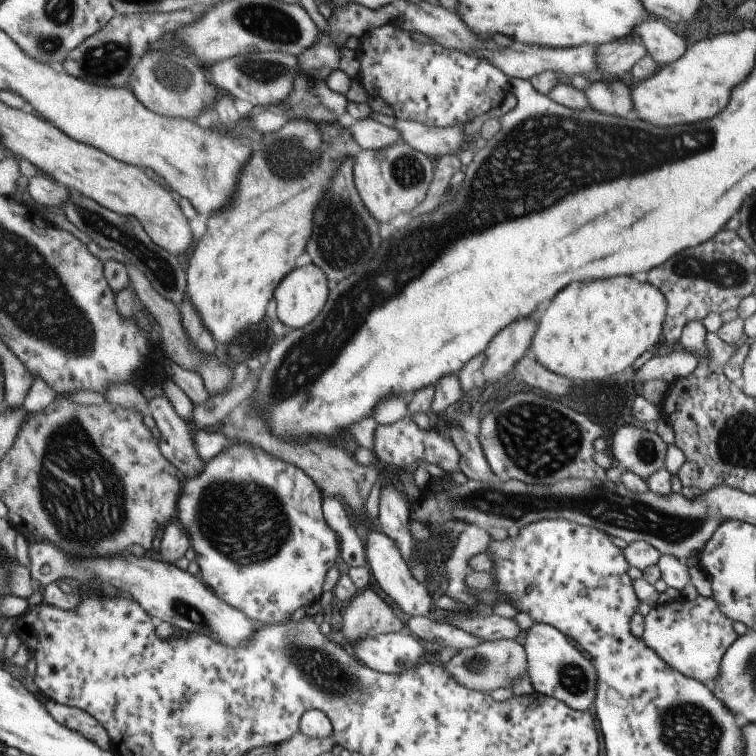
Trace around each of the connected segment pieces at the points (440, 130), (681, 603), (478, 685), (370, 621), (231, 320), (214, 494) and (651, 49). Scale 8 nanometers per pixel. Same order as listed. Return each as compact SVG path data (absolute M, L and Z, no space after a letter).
M398 119L393 126L402 134L402 140L414 150L433 159L463 149L463 126L426 126L416 121Z
M679 596L674 602L651 607L644 618L642 640L673 669L686 678L693 678L707 686L714 683L720 674L724 654L739 637L734 631L734 622L726 618L712 597L696 596L687 600Z
M514 639L484 640L478 646L467 648L453 656L444 668L466 688L491 693L496 688L510 688L516 678L527 673L524 645Z
M372 588L358 592L342 615L342 630L350 644L360 638L400 632L404 627L394 610Z
M290 117L282 128L264 133L257 140L262 148L252 149L250 164L246 164L246 170L242 170L234 202L224 212L208 218L206 233L196 240L197 246L186 273L185 294L218 344L232 344L238 336L242 336L242 332L264 318L276 286L295 269L296 258L304 252L312 232L312 210L316 208L320 194L324 192L326 184L330 186L338 166L342 166L342 160L353 158L346 150L346 144L352 139L350 128L339 122L316 124L304 118Z
M236 444L210 460L198 478L184 484L176 515L196 553L199 578L226 604L262 624L286 622L298 608L318 601L326 572L339 559L339 540L326 524L321 490L314 480L297 466L254 446Z
M652 16L646 22L640 22L634 32L642 38L646 52L660 67L682 58L689 47L688 42L666 26L661 17Z

